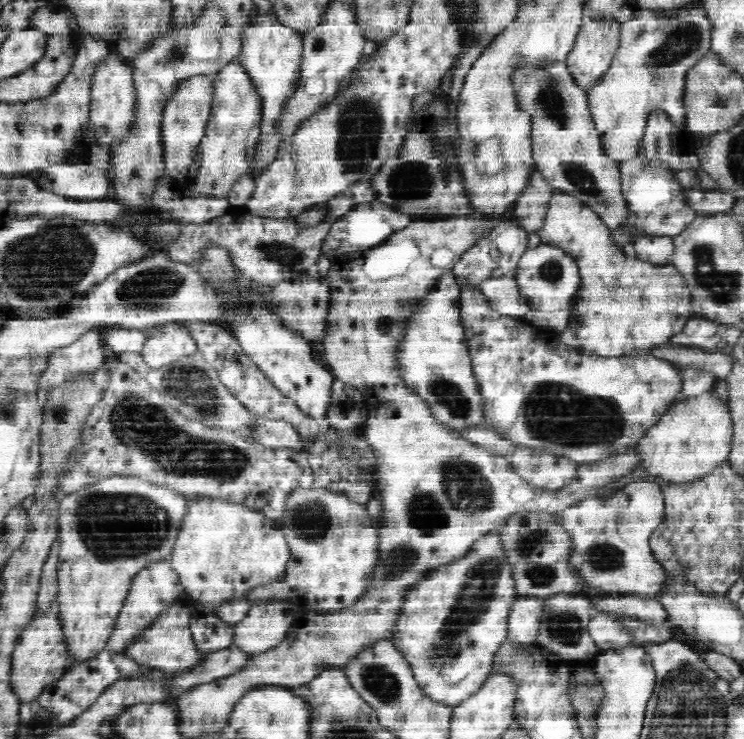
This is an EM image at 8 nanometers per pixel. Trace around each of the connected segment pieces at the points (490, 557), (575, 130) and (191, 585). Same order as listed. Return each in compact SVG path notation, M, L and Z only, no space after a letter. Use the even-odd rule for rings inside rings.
M503 529L490 530L476 540L462 560L438 568L422 583L409 592L403 611L398 619L394 638L391 640L402 651L410 665L422 693L438 702L452 706L473 696L494 670L496 656L509 638L509 616L514 603L520 597L513 568L508 564L509 556L502 542Z
M550 63L533 71L518 71L513 77L521 106L533 116L533 159L535 168L542 172L546 181L554 189L580 200L612 232L620 231L623 236L629 236L636 257L654 264L670 262L675 250L672 237L650 235L629 226L631 213L622 193L619 160L605 151L601 134L591 117L587 91L577 83L568 65Z
M190 500L192 506L183 520L182 530L170 555L172 568L178 573L185 596L195 598L218 610L224 603L246 596L256 584L276 580L282 576L288 562L288 545L283 532L262 512L242 508L238 504L222 500Z

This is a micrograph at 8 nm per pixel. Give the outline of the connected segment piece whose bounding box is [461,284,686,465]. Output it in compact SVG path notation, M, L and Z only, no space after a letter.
M476 284L461 285L461 310L462 326L470 351L470 366L474 373L476 385L478 385L478 394L482 397L482 424L491 431L498 433L500 437L510 440L512 443L518 444L518 446L524 446L524 448L536 450L536 452L546 452L580 465L592 463L605 457L616 455L618 450L624 450L626 446L637 444L646 434L646 431L652 428L680 400L679 396L685 385L683 374L686 366L678 364L673 360L668 360L665 356L654 356L653 353L635 357L601 357L580 354L570 347L561 345L555 336L548 332L539 328L532 328L532 325L520 322L513 317L502 316L502 314L494 312L490 308L490 304L488 304L488 298L482 294L482 290Z

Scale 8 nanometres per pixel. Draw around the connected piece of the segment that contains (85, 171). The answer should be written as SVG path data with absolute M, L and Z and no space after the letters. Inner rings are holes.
M90 162L64 163L46 168L46 190L70 198L110 196L106 170Z

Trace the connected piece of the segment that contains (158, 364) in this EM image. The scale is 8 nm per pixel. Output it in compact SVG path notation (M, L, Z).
M182 323L166 324L164 334L147 338L141 356L152 368L159 369L181 358L193 357L199 348Z

